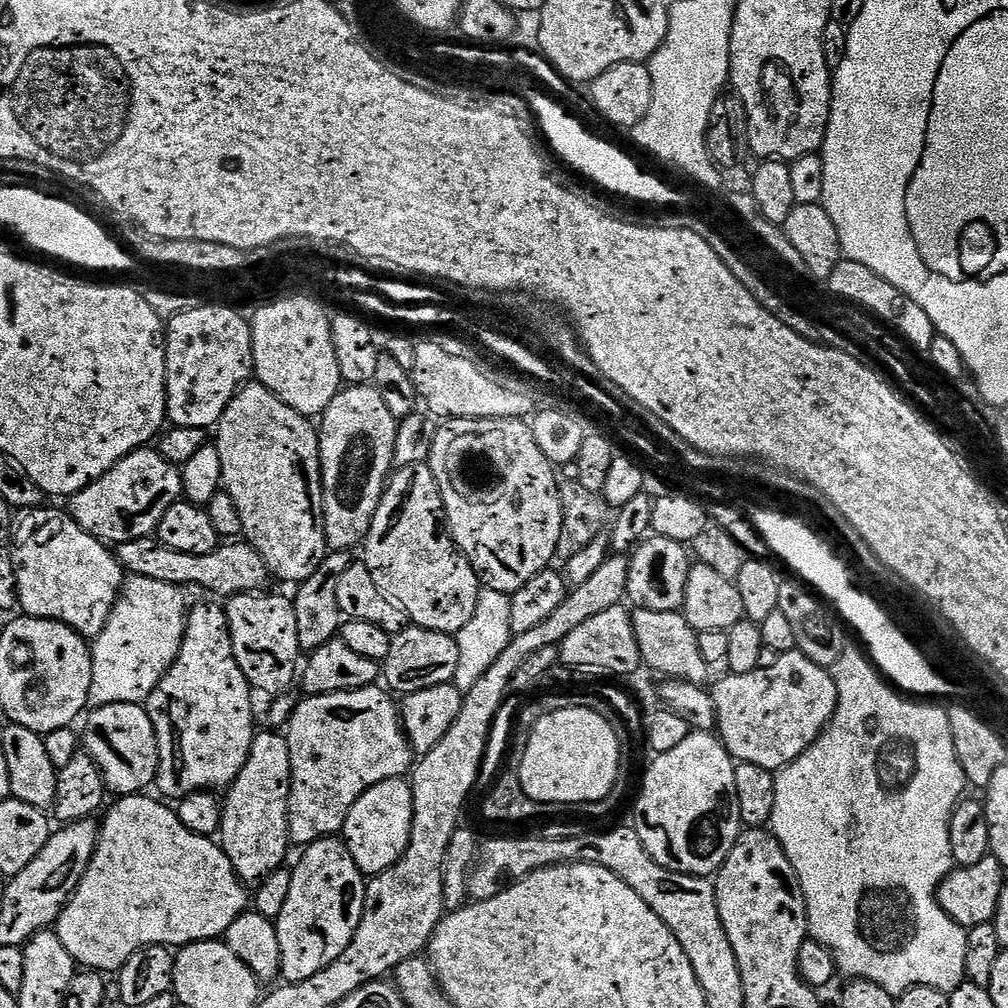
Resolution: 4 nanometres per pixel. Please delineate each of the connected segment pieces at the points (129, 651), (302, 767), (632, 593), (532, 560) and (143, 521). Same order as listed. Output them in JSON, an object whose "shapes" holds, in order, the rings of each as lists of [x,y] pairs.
{"shapes":[[[[128,576],[125,579],[124,587],[120,589],[120,597],[116,599],[115,606],[110,610],[110,618],[106,622],[102,634],[94,637],[90,644],[92,649],[92,669],[90,670],[90,698],[88,699],[88,703],[92,708],[101,708],[102,706],[110,706],[111,704],[144,704],[150,693],[158,686],[158,682],[162,682],[162,678],[178,658],[178,650],[182,646],[182,638],[184,637],[184,623],[188,620],[190,611],[189,601],[184,601],[184,596],[180,592],[183,591],[177,585],[170,582],[157,582],[154,578]]],[[[373,686],[321,696],[305,695],[304,701],[293,707],[286,725],[292,775],[288,799],[288,838],[293,845],[307,846],[315,840],[327,840],[343,833],[346,818],[362,793],[370,790],[370,786],[378,786],[378,782],[398,780],[411,773],[414,753],[408,737],[404,735],[397,701],[391,698],[383,687]]],[[[651,535],[631,553],[627,574],[627,599],[633,607],[650,610],[679,611],[684,604],[686,582],[692,558],[687,547],[673,539]]],[[[486,418],[445,419],[432,433],[432,449],[426,461],[438,482],[444,503],[444,519],[461,554],[470,562],[481,585],[499,592],[517,592],[534,574],[556,560],[558,534],[562,534],[562,502],[557,469],[538,450],[531,427],[524,420]]],[[[145,446],[122,458],[90,486],[75,492],[70,498],[70,515],[82,530],[109,546],[134,542],[155,533],[166,510],[178,503],[183,490],[180,468],[162,459],[155,447]]]]}

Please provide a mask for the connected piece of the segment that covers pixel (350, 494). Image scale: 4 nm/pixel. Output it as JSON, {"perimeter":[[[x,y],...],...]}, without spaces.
{"perimeter":[[[358,384],[341,387],[339,394],[330,402],[318,424],[320,438],[320,480],[324,483],[324,533],[329,549],[346,552],[363,545],[374,514],[384,496],[384,489],[394,471],[394,442],[396,425],[394,414],[382,402],[375,386]]]}

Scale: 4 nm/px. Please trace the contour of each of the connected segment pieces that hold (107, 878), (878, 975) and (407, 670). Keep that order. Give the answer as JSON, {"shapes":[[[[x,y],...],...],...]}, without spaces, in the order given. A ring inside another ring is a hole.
{"shapes":[[[[137,794],[135,796],[121,796],[115,802],[116,805],[112,809],[109,807],[103,813],[104,824],[99,825],[98,835],[96,838],[96,849],[92,855],[90,866],[86,870],[86,874],[78,882],[78,886],[74,890],[74,894],[70,897],[68,905],[62,910],[62,914],[54,925],[54,931],[57,938],[62,942],[62,946],[66,946],[66,950],[74,959],[81,969],[91,970],[101,974],[119,973],[124,963],[136,952],[140,952],[144,948],[149,948],[155,944],[161,946],[183,946],[186,944],[197,944],[199,940],[215,940],[223,937],[225,930],[230,926],[230,922],[234,922],[234,918],[238,918],[249,907],[250,896],[246,893],[246,886],[236,877],[234,866],[230,866],[230,858],[226,858],[224,849],[220,847],[215,839],[199,836],[190,830],[186,830],[186,826],[182,826],[182,822],[177,818],[175,811],[171,807],[167,808],[159,799],[151,800],[148,794]]],[[[845,651],[844,657],[836,664],[834,679],[838,690],[838,702],[836,713],[833,714],[824,733],[793,764],[788,764],[775,773],[774,814],[770,831],[778,838],[782,850],[786,850],[790,866],[794,866],[794,874],[798,878],[806,902],[809,937],[832,952],[837,973],[841,977],[867,980],[868,983],[877,984],[879,988],[897,998],[906,989],[918,986],[930,986],[934,990],[951,994],[966,980],[964,971],[968,934],[962,925],[955,924],[944,913],[938,899],[940,883],[954,870],[950,850],[950,818],[952,811],[965,795],[964,788],[966,789],[964,771],[958,762],[954,738],[950,734],[950,718],[945,709],[932,705],[935,703],[905,698],[891,683],[886,682],[871,659],[863,651],[860,652]]],[[[409,626],[393,635],[390,654],[386,654],[382,661],[382,680],[393,693],[409,696],[418,690],[430,690],[430,686],[453,683],[457,670],[458,642],[455,635]]]]}

